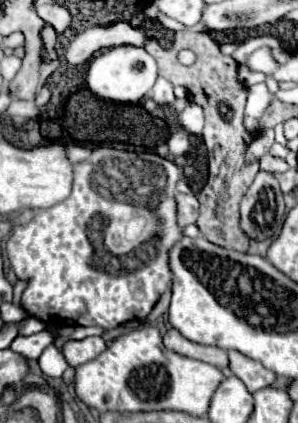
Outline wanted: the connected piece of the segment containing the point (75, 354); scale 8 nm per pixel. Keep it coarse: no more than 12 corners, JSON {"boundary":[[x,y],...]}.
{"boundary":[[99,336],[69,340],[63,356],[69,366],[99,356],[107,344]]}

